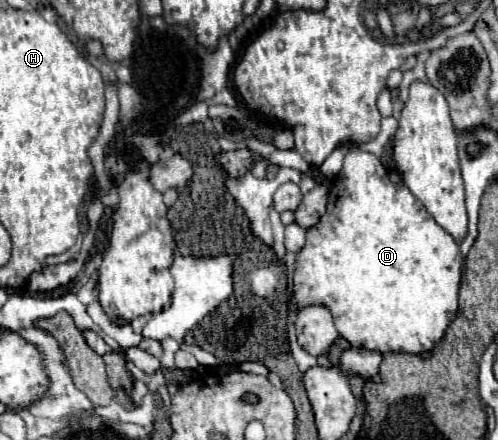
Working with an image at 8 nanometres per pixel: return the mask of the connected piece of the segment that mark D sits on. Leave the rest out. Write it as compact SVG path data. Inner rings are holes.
M351 148L343 160L343 168L337 174L337 188L339 188L339 198L331 208L331 214L325 214L317 226L313 226L311 230L307 230L307 242L305 248L299 252L299 260L297 260L297 270L293 276L293 284L295 284L295 294L291 298L291 310L297 312L303 306L311 306L315 302L327 306L335 318L335 328L337 332L355 348L365 348L365 350L373 350L373 352L411 352L411 354L421 354L431 350L445 334L447 326L451 324L451 320L457 314L457 292L459 292L459 282L461 282L461 274L463 274L463 262L465 256L459 250L459 244L455 242L455 238L443 230L433 216L425 210L425 206L411 194L411 190L403 184L403 182L391 182L391 180L401 180L401 176L385 170L379 162L379 158L375 158L369 152L363 152L359 148Z

